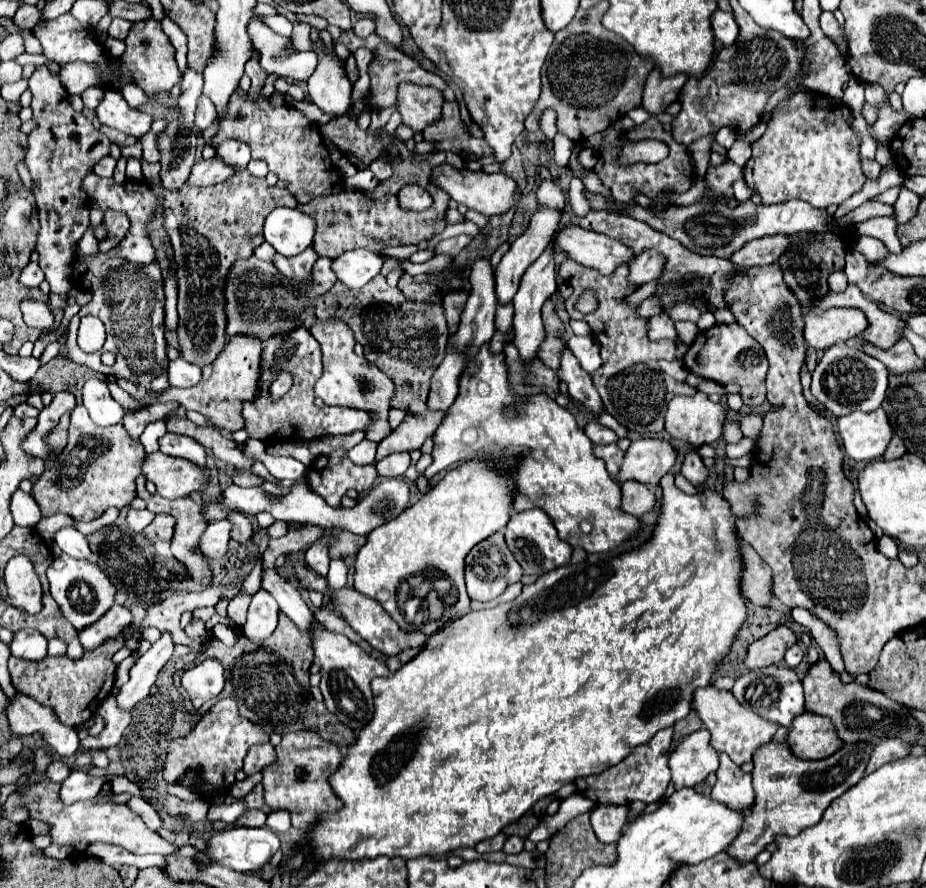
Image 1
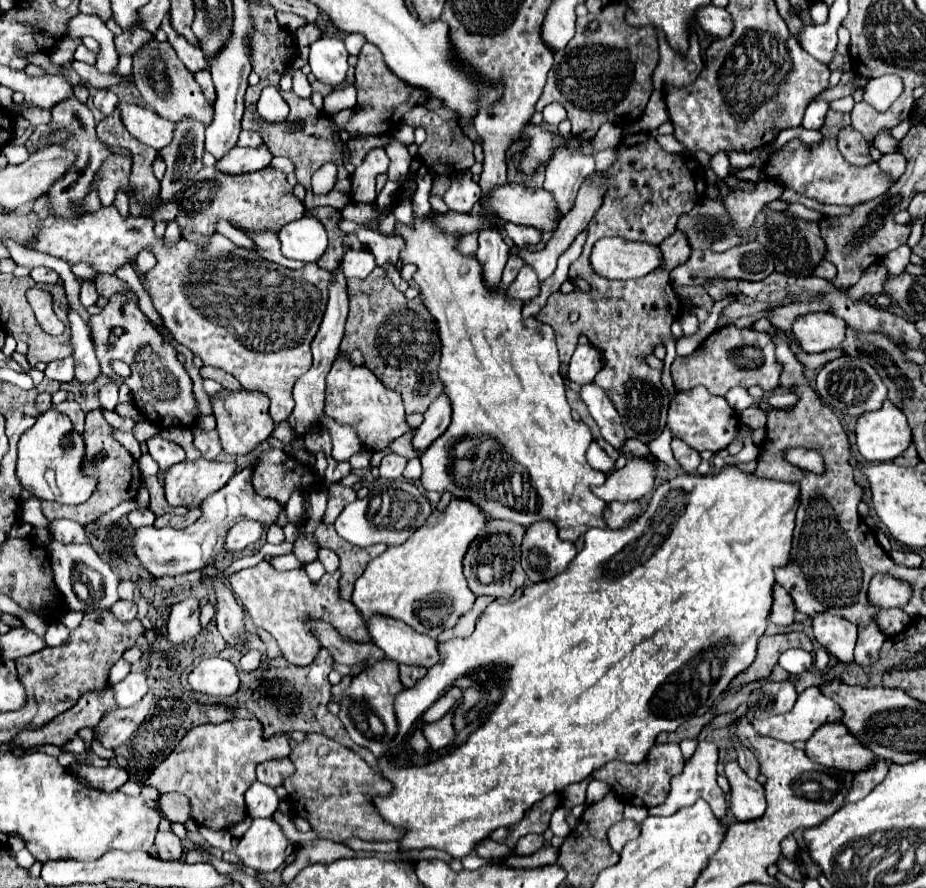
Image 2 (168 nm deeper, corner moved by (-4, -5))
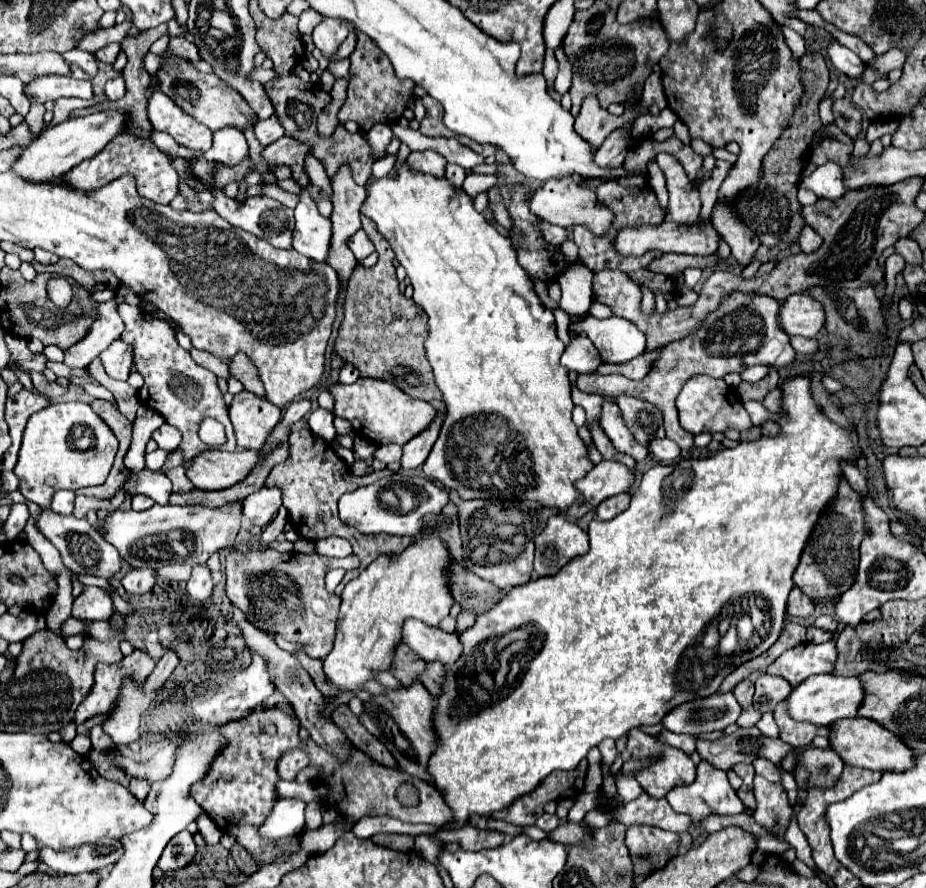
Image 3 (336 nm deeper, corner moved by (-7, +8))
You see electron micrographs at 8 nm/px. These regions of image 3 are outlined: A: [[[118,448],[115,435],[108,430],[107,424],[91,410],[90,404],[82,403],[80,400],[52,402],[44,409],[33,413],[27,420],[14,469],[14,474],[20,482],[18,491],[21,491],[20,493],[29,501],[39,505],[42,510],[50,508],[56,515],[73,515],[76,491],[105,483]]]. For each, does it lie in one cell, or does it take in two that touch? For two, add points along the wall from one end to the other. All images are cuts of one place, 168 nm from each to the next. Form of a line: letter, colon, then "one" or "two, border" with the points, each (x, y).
A: two, border (75, 492), (67, 489), (59, 490), (50, 500), (50, 507)

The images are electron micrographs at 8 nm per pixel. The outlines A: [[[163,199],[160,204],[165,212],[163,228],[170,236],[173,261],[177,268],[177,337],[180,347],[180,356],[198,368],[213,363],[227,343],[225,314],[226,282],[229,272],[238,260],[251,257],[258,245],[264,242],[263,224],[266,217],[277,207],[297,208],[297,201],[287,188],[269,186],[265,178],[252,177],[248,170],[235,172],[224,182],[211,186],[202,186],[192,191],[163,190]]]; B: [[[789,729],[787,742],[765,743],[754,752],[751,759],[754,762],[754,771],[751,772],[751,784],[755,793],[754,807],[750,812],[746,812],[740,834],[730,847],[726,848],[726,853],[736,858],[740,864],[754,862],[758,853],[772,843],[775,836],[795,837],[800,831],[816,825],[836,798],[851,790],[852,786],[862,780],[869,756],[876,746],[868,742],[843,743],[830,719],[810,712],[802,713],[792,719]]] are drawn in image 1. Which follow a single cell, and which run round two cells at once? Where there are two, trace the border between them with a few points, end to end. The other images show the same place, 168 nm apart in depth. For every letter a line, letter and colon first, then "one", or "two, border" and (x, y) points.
A: one
B: two, border (787, 742), (793, 754), (805, 759), (823, 758), (843, 744)

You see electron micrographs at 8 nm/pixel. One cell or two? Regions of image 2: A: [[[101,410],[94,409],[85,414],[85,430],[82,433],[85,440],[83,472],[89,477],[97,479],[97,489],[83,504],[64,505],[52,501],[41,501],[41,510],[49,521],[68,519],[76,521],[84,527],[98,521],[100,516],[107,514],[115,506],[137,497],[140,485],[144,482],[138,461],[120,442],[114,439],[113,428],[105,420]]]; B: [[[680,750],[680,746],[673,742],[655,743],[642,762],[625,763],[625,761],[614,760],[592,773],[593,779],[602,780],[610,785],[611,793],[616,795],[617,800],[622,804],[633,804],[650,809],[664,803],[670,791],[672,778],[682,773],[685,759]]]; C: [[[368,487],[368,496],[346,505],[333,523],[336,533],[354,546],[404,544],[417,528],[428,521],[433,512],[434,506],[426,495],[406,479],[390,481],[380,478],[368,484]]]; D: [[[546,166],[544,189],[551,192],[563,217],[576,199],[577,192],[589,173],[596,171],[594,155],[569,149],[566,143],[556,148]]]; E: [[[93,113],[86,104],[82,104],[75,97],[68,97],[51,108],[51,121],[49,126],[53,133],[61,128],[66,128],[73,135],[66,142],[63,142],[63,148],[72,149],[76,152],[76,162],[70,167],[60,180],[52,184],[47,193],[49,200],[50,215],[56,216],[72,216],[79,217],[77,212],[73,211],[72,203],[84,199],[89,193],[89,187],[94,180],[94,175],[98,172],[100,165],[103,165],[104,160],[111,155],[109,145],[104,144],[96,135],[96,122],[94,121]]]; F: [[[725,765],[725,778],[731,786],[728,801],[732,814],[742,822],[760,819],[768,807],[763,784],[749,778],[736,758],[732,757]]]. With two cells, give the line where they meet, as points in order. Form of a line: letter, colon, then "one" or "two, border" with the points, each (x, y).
A: one
B: one
C: one
D: one
E: one
F: one

